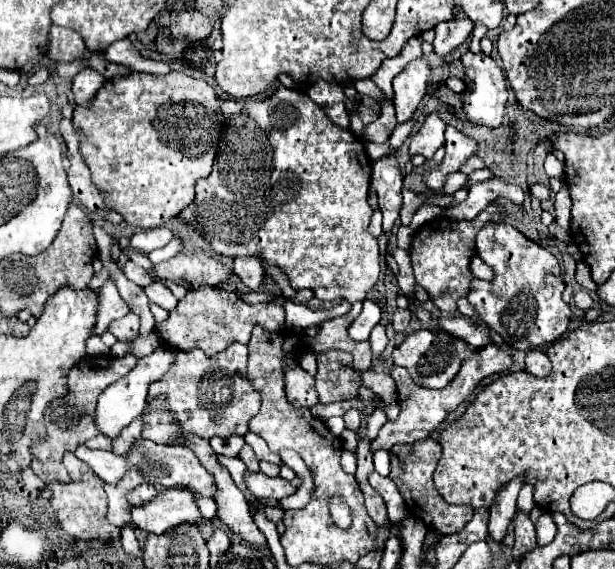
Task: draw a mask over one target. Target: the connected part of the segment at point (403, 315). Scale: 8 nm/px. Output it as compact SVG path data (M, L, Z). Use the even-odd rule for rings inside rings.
M398 308L398 310L394 312L394 316L392 316L392 326L394 326L394 330L396 330L396 332L404 332L406 326L408 326L408 322L410 322L410 318L412 318L412 310L410 310L410 308Z

